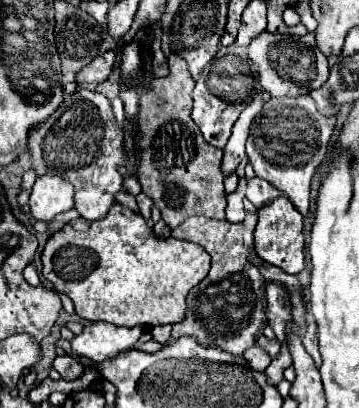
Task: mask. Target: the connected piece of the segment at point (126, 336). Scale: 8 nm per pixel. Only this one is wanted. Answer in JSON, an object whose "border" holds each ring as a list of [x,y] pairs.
{"border":[[[90,323],[72,339],[72,351],[92,361],[104,361],[126,349],[132,349],[142,335],[142,325],[116,327],[112,323]]]}

